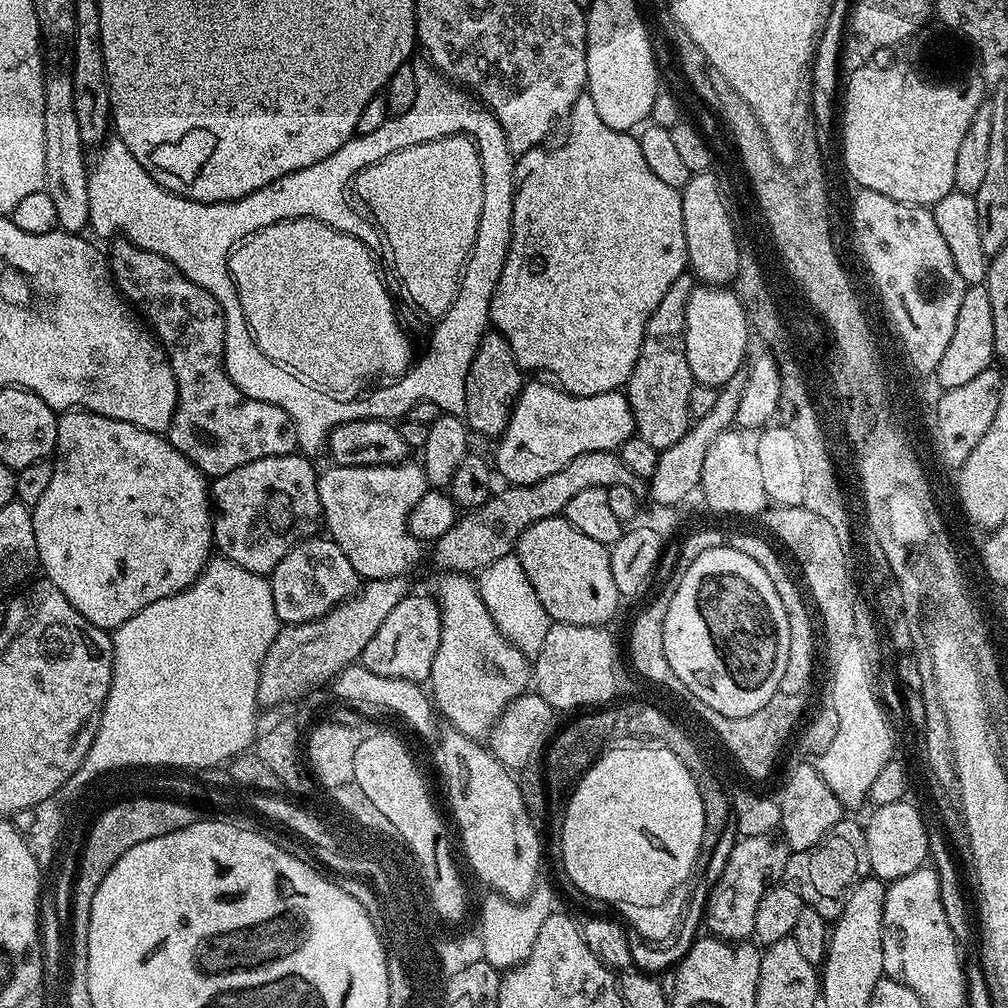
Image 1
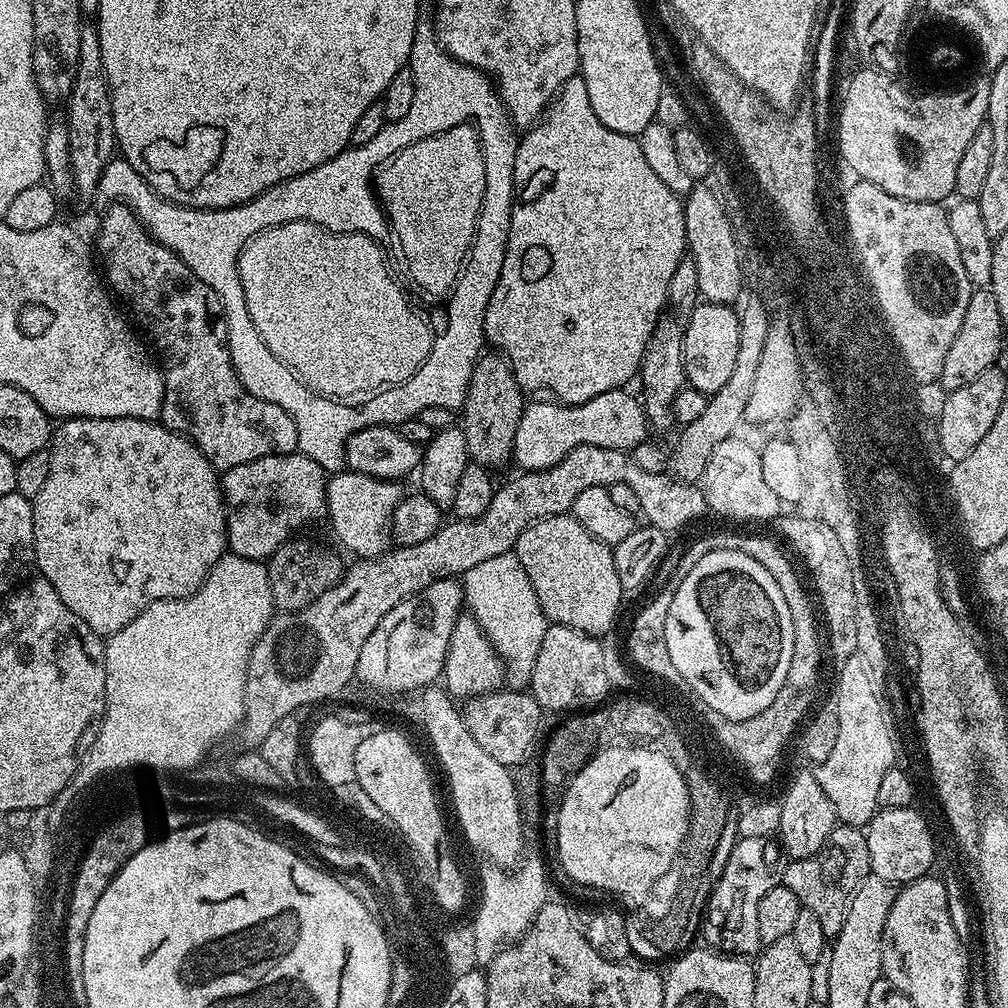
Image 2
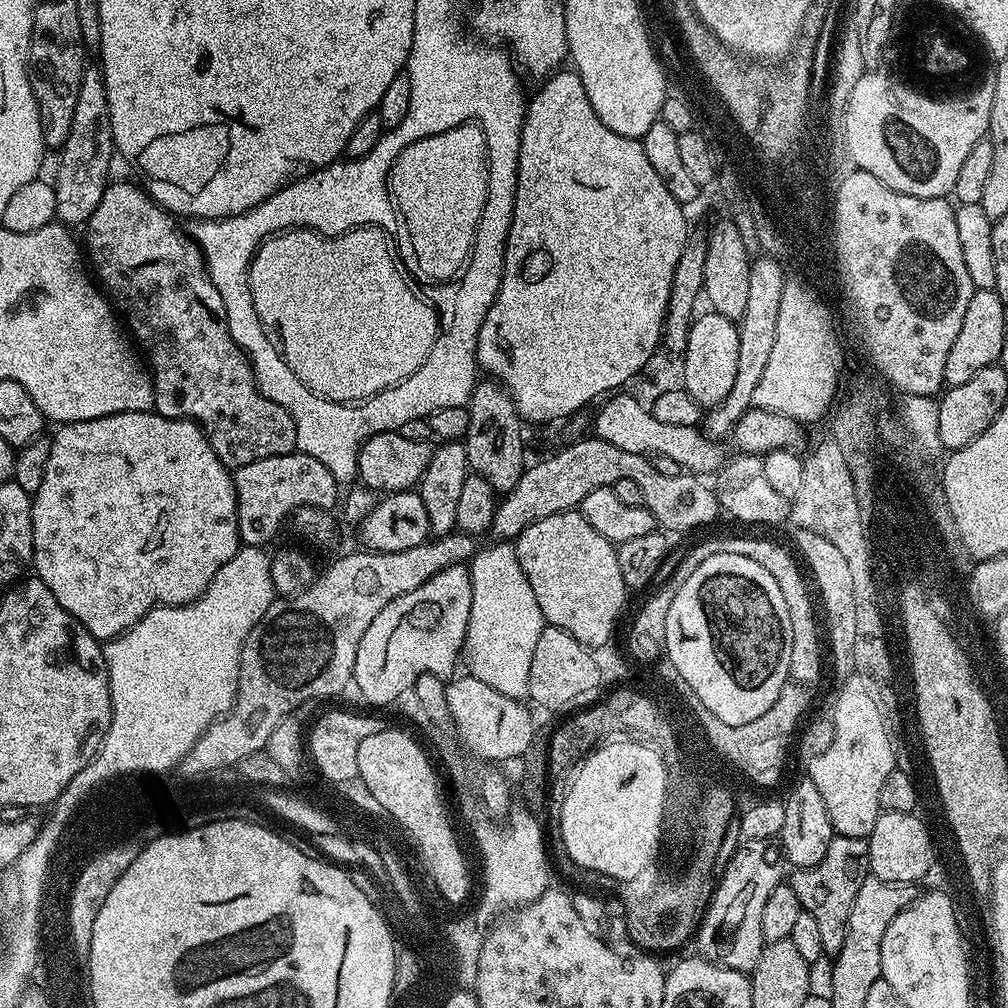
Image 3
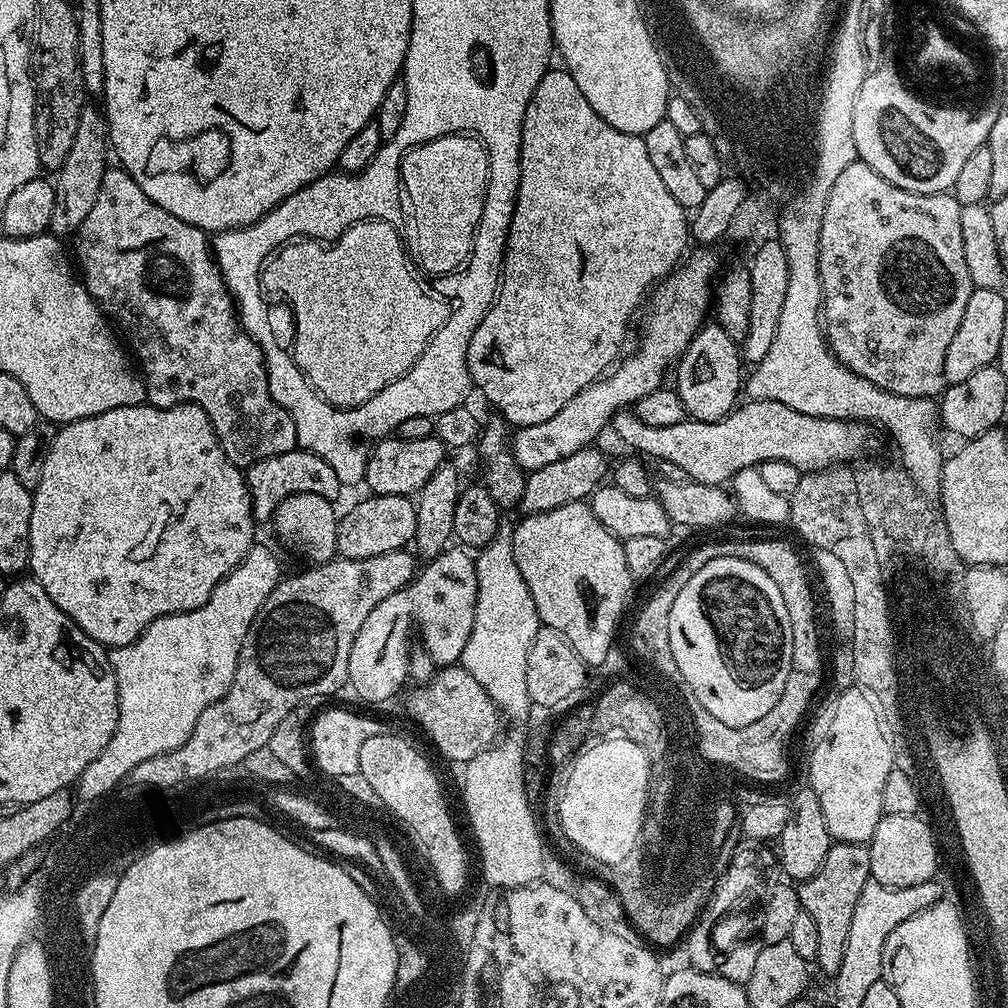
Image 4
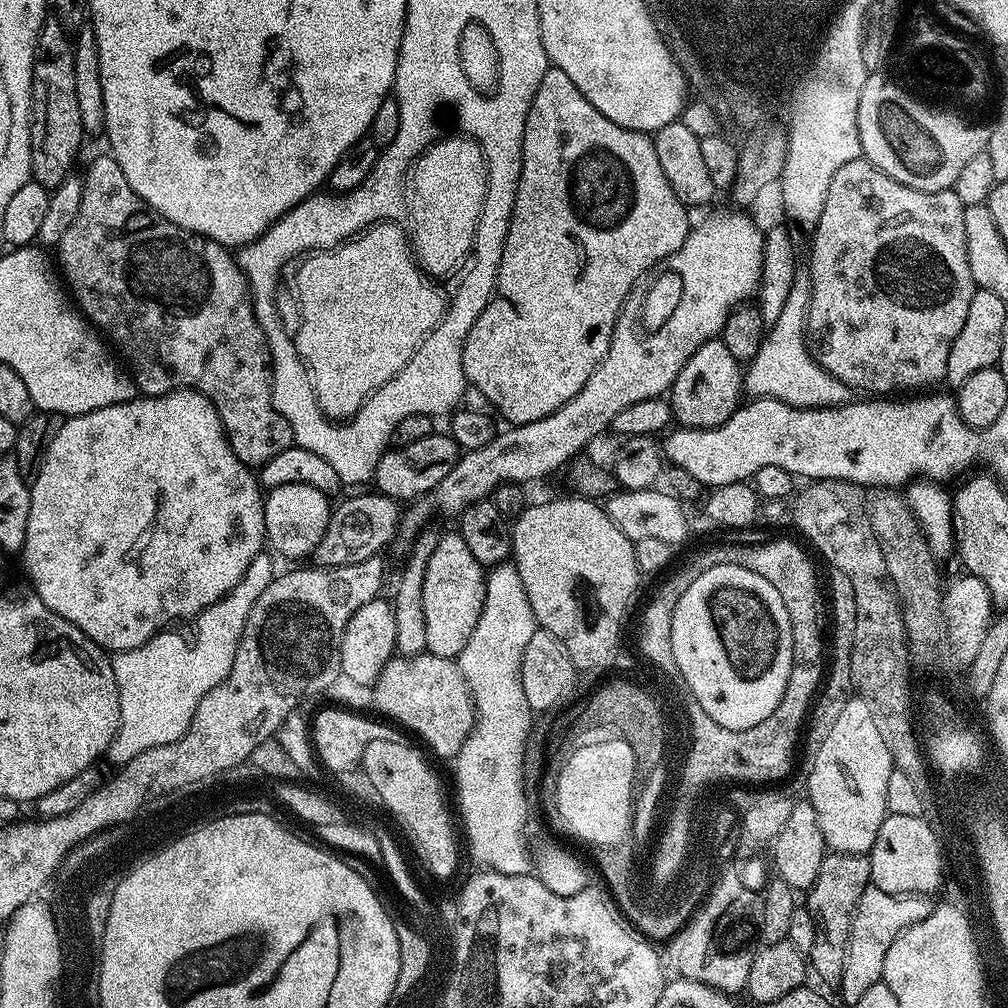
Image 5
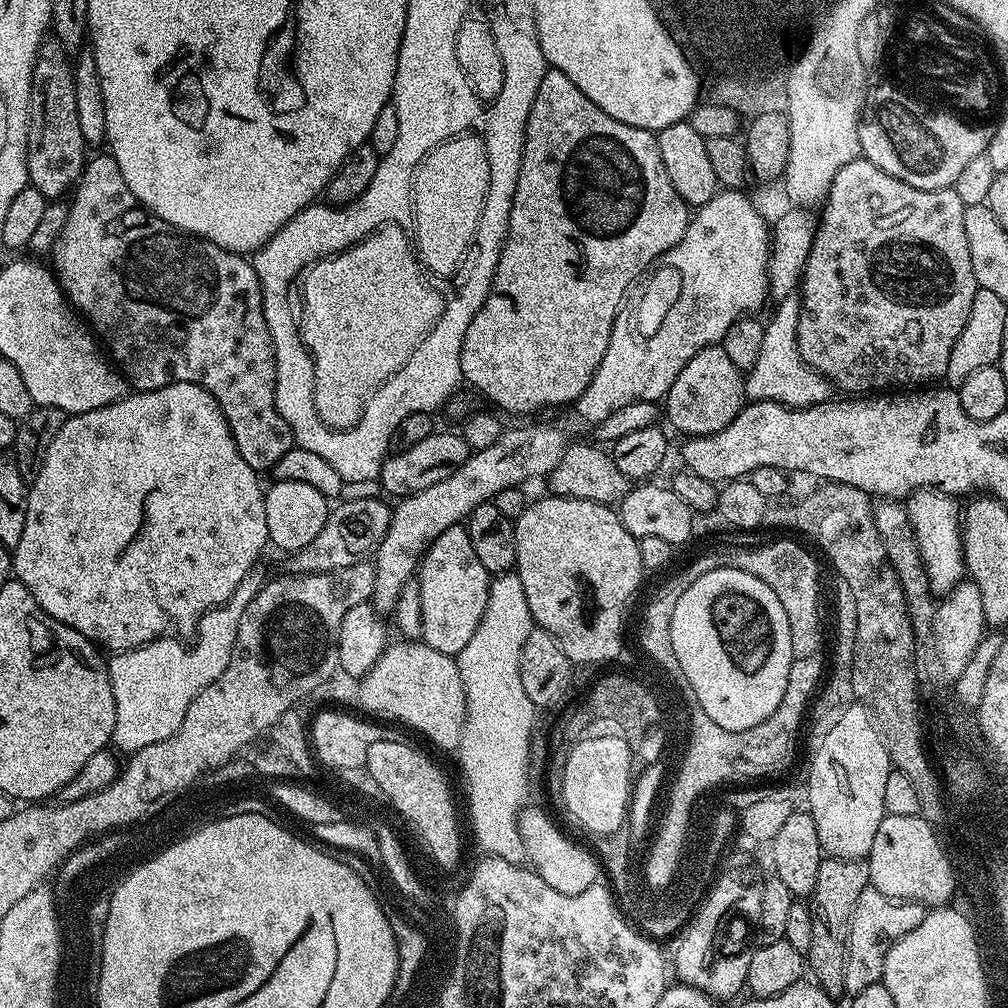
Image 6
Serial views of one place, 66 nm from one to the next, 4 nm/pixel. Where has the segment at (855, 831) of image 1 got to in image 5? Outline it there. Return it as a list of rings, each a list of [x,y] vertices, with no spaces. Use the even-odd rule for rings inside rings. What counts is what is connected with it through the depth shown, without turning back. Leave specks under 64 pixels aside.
[[[829,851],[822,858],[818,878],[814,878],[811,888],[807,889],[806,907],[816,923],[816,937],[810,953],[810,968],[813,973],[817,972],[832,986],[839,985],[842,978],[858,898],[862,898],[862,894],[870,887],[871,882],[870,859],[865,853]]]

